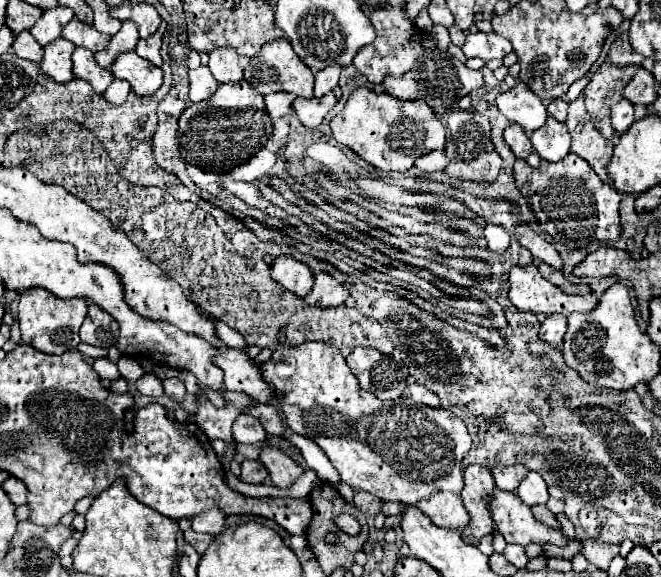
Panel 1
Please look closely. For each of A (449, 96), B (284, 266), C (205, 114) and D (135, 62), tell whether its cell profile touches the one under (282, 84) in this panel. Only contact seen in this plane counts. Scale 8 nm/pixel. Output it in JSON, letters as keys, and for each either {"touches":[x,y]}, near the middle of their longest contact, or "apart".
{"A":"apart","B":"apart","C":{"touches":[253,86]},"D":"apart"}

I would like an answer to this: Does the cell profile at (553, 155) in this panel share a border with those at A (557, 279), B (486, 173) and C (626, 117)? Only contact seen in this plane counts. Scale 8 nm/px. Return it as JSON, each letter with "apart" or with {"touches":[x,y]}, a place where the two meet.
{"A":"apart","B":"apart","C":"apart"}

